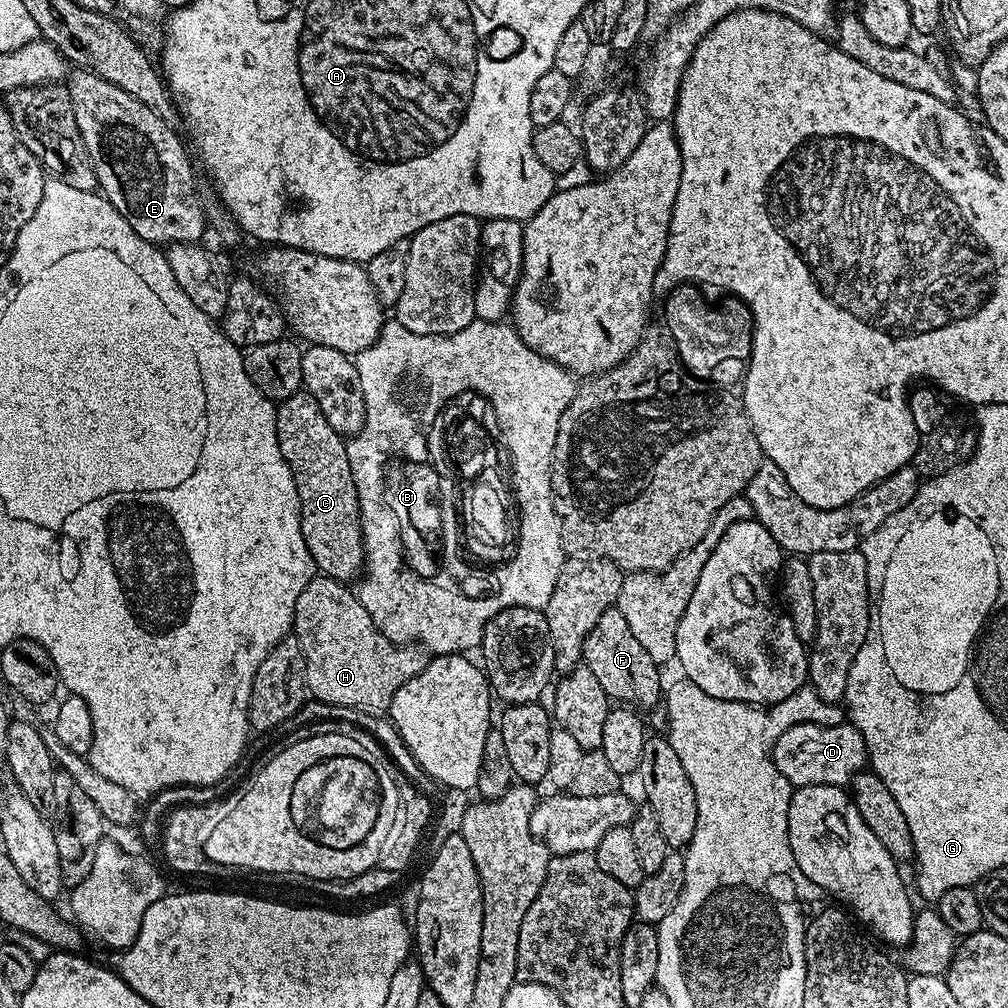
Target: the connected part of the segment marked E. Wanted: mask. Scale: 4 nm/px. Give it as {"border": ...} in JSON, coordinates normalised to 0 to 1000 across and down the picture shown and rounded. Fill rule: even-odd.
{"border":[[[75,69],[72,72],[72,75],[70,72],[66,76],[65,86],[69,93],[69,101],[73,105],[73,117],[77,121],[77,129],[81,133],[81,141],[85,141],[85,149],[93,161],[98,189],[111,201],[113,208],[117,208],[117,212],[121,212],[121,216],[125,216],[125,220],[129,220],[133,232],[137,232],[137,236],[141,236],[145,240],[156,244],[166,244],[168,242],[193,242],[201,239],[203,237],[201,235],[202,230],[204,231],[202,202],[200,198],[194,195],[194,185],[190,181],[190,165],[187,161],[187,153],[183,149],[178,135],[171,129],[172,124],[168,120],[161,118],[153,109],[149,109],[149,105],[137,101],[137,97],[133,97],[133,93],[125,93],[125,89],[113,85],[113,81],[105,81],[105,77],[101,77],[92,71]]]}

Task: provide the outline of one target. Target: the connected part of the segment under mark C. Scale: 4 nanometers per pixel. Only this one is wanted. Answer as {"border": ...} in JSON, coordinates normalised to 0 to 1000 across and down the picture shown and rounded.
{"border":[[[301,387],[277,398],[274,407],[274,430],[280,454],[288,462],[288,470],[296,486],[300,534],[304,534],[304,546],[308,546],[308,554],[313,559],[313,567],[338,577],[352,576],[362,563],[363,553],[355,490],[353,479],[347,470],[347,454],[342,434],[336,433],[331,423],[323,419],[323,411],[319,411],[315,399],[312,399],[312,395]]]}

